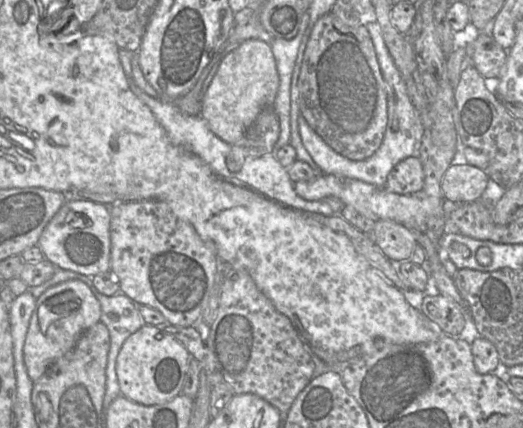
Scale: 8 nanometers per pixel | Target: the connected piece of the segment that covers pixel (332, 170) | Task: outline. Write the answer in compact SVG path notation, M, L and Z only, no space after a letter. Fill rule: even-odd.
M368 22L363 24L363 26L369 31L380 69L386 82L388 122L380 147L367 159L359 161L351 160L333 150L333 148L311 128L303 115L299 115L298 126L305 149L314 162L320 167L322 173L357 179L375 186L385 186L389 173L400 161L411 156L417 156L423 133L423 124L417 109L410 100L405 81L385 44L379 23Z

